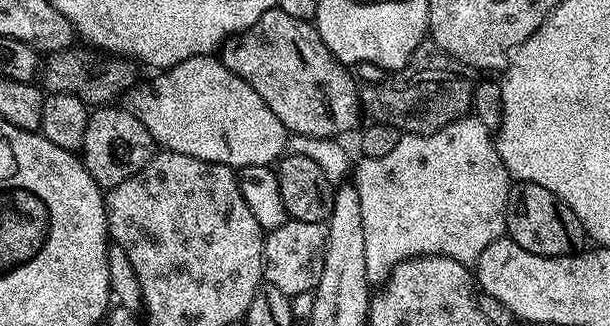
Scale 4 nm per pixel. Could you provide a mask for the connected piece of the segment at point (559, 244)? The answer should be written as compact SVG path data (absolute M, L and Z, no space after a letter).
M530 185L520 186L521 190L512 194L507 210L507 233L516 245L544 257L564 257L578 248L581 240L586 240L585 228L566 201L547 187Z

